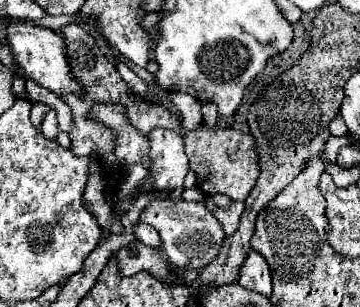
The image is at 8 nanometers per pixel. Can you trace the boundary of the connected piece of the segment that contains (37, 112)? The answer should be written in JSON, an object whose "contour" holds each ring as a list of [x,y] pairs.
{"contour":[[[31,102],[31,122],[33,122],[37,128],[41,128],[41,120],[43,120],[43,116],[47,114],[47,110],[49,110],[47,104]]]}

